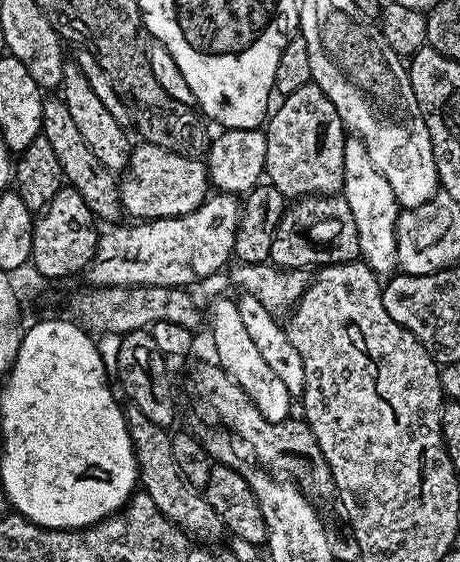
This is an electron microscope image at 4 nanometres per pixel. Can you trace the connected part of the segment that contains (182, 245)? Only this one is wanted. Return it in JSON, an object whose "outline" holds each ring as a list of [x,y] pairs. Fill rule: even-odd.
{"outline":[[[215,192],[207,196],[206,202],[196,211],[179,217],[157,217],[154,221],[143,220],[134,223],[129,229],[125,223],[111,228],[111,233],[103,232],[98,238],[98,249],[94,258],[90,260],[90,266],[85,269],[84,277],[94,287],[108,285],[176,285],[189,287],[194,282],[221,274],[227,268],[226,260],[234,257],[234,244],[236,243],[236,231],[240,223],[242,206],[239,198],[232,193]]]}

